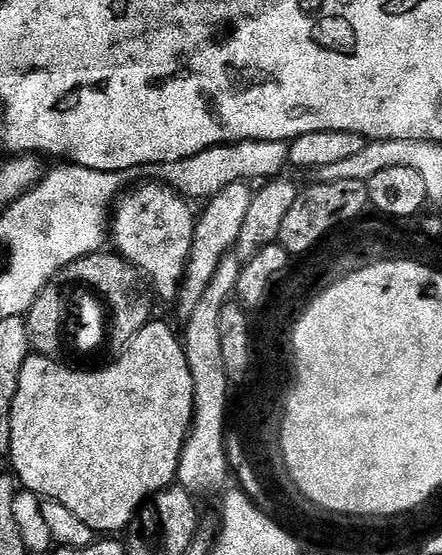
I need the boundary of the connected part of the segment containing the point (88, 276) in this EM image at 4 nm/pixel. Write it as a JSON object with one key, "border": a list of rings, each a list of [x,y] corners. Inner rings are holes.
{"border":[[[115,252],[91,253],[89,257],[83,257],[70,263],[66,275],[59,278],[58,285],[68,289],[72,285],[71,280],[81,281],[88,288],[86,290],[91,291],[97,298],[108,300],[106,305],[110,310],[111,320],[113,317],[122,328],[129,329],[133,334],[142,331],[142,327],[146,327],[148,322],[153,320],[152,301],[154,302],[154,297],[150,292],[148,282],[141,277],[140,272],[129,261],[124,260]],[[110,308],[112,308],[112,313]]]}

